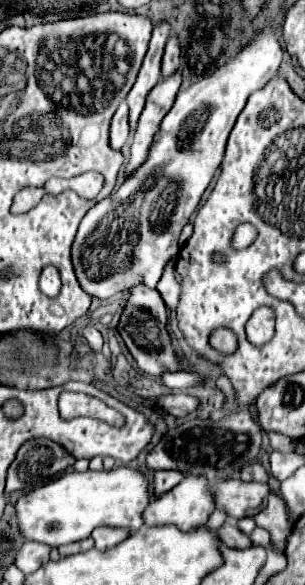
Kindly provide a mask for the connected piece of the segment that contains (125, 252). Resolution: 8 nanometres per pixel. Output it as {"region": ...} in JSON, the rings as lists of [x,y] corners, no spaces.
{"region":[[[265,29],[237,57],[217,69],[217,73],[177,93],[175,105],[162,120],[145,165],[133,177],[125,179],[117,191],[95,203],[79,225],[71,259],[85,293],[97,299],[109,299],[139,283],[151,289],[157,285],[171,255],[179,253],[177,239],[181,229],[189,223],[189,217],[221,165],[225,143],[237,115],[251,93],[263,89],[263,85],[277,77],[281,59],[283,49],[277,35]]]}

